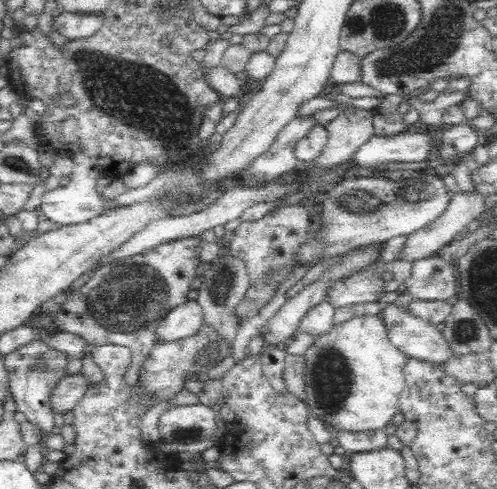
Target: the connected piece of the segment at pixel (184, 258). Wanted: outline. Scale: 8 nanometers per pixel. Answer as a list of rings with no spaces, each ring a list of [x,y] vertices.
[[[185,237],[158,245],[145,254],[119,259],[102,268],[94,268],[87,276],[88,283],[73,291],[69,299],[54,315],[53,322],[58,331],[76,335],[84,339],[85,351],[82,358],[80,377],[88,382],[88,387],[99,384],[104,372],[93,360],[93,350],[104,345],[123,346],[129,350],[131,363],[123,375],[124,385],[132,388],[138,380],[140,363],[150,355],[157,343],[155,330],[174,307],[188,299],[189,287],[197,277],[201,265],[198,258],[199,237]]]

